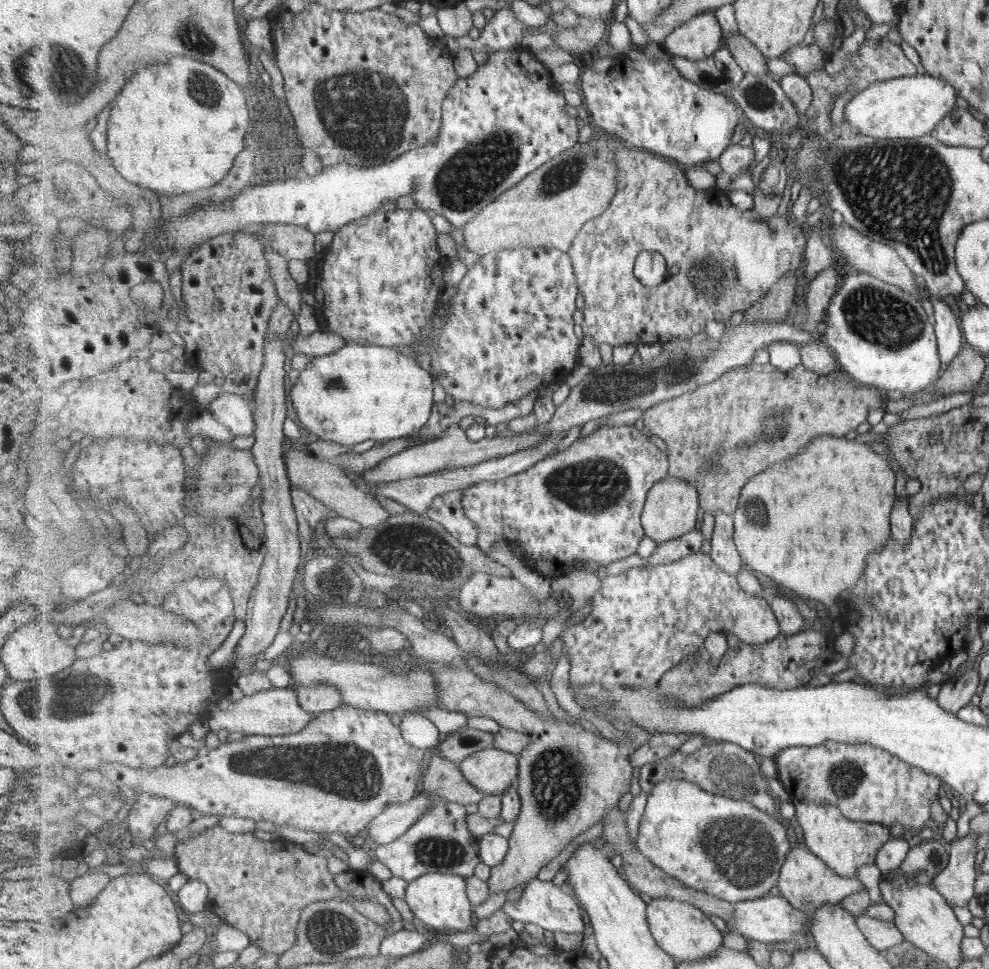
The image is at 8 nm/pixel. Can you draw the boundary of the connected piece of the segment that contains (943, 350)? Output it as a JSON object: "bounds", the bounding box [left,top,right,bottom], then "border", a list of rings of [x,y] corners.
{"bounds":[933,298,964,377],"border":[[[941,298],[933,299],[935,334],[939,340],[940,371],[939,377],[948,368],[948,364],[956,358],[960,347],[964,343],[962,330],[960,328],[960,318],[956,318],[958,312],[952,310],[950,305]]]}

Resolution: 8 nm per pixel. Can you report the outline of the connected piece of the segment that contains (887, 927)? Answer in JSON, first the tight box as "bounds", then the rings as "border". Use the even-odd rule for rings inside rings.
{"bounds":[859,915,904,950],"border":[[[864,915],[859,917],[860,928],[868,936],[868,942],[878,950],[888,950],[892,946],[900,946],[904,941],[904,934],[892,921],[879,920]]]}

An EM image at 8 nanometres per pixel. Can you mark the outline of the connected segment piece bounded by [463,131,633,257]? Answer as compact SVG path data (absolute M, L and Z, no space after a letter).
M601 131L598 140L574 146L560 157L552 159L536 173L530 174L515 189L508 190L504 198L498 198L472 219L464 227L465 244L468 251L485 257L490 253L502 253L528 247L556 248L567 253L575 245L575 240L583 232L584 225L601 217L612 206L614 197L619 193L619 163L616 162L617 150L624 147L633 148L628 142L605 131Z

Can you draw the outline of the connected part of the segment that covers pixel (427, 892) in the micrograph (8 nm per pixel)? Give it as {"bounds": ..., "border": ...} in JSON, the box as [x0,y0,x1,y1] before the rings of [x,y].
{"bounds":[406,872,476,932],"border":[[[431,872],[409,883],[406,889],[406,900],[420,922],[428,926],[451,932],[469,930],[473,929],[476,917],[468,887],[468,880],[464,876]]]}

